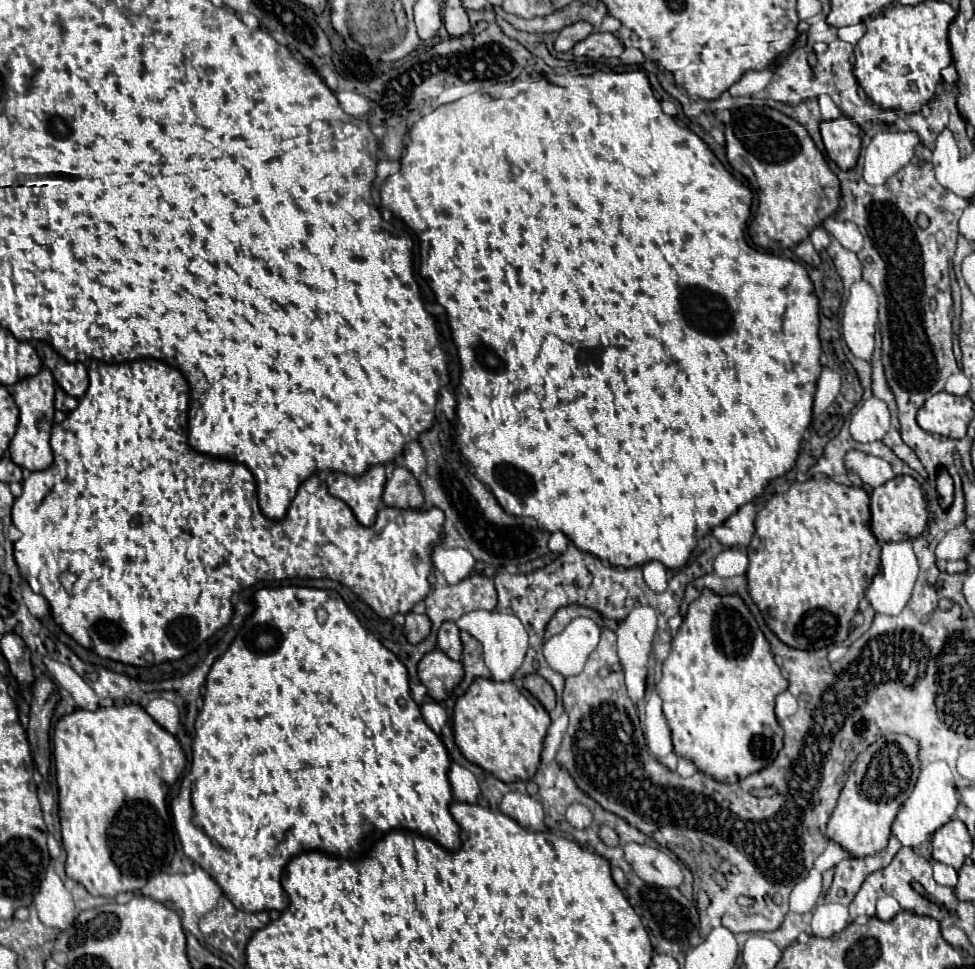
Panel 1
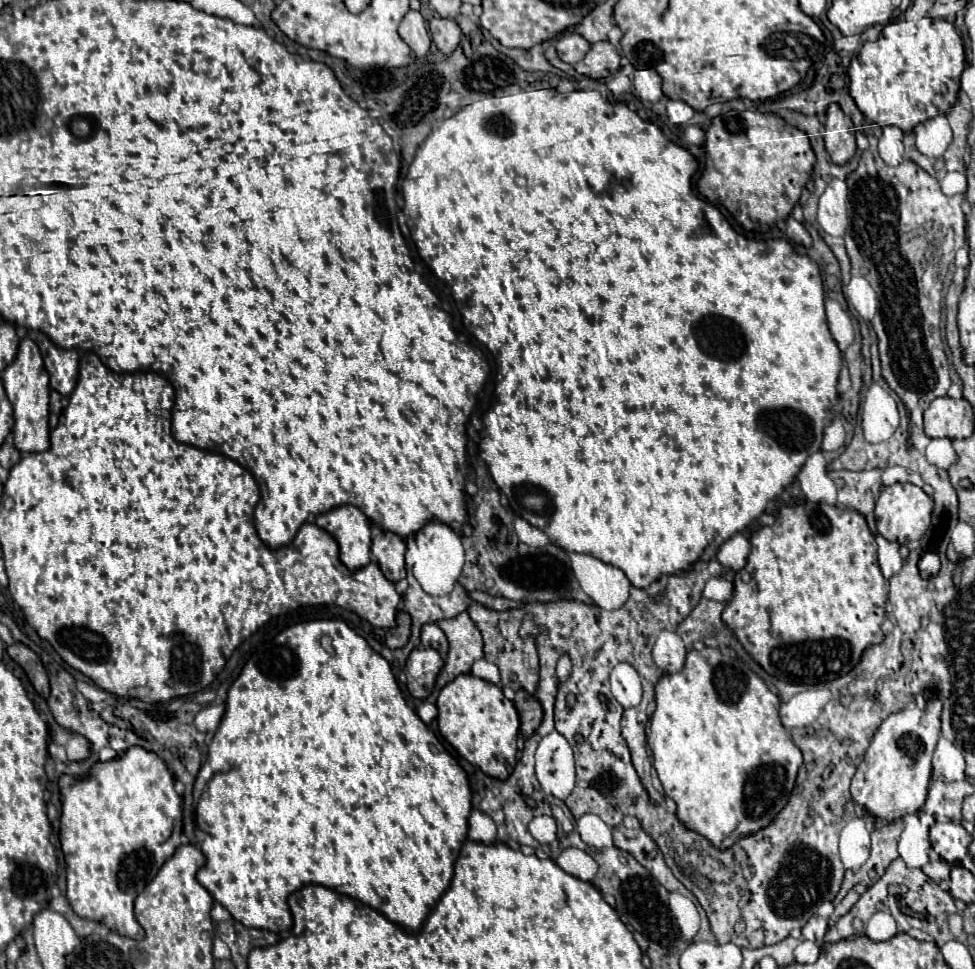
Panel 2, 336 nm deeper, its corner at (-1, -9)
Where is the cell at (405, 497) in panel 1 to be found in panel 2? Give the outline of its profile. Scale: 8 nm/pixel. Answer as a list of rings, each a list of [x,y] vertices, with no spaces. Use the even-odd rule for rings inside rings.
[[[394,533],[374,535],[372,539],[372,555],[378,563],[378,567],[384,571],[384,577],[392,583],[398,583],[406,577],[406,565],[404,565],[404,553],[406,543]]]

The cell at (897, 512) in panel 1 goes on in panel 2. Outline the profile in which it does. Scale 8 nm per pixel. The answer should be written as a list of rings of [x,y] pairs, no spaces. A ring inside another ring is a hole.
[[[894,483],[890,487],[884,487],[880,497],[876,499],[876,505],[874,505],[876,529],[884,539],[900,545],[908,541],[918,541],[930,527],[932,509],[934,509],[934,501],[920,487],[912,483]]]

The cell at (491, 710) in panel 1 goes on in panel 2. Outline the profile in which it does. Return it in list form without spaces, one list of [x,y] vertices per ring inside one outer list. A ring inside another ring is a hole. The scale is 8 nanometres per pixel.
[[[458,675],[450,683],[446,683],[438,693],[438,731],[440,735],[472,765],[480,767],[486,775],[496,779],[506,779],[514,765],[516,765],[516,739],[520,733],[520,719],[516,713],[516,707],[512,701],[508,701],[502,693],[502,689],[494,683],[488,683],[484,679],[476,679],[474,675]]]

